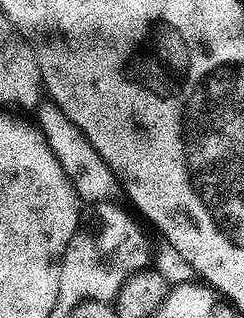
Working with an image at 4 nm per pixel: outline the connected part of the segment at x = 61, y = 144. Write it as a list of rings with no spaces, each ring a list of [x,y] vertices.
[[[40,102],[37,108],[38,115],[39,131],[47,138],[49,149],[53,149],[57,161],[61,161],[61,169],[65,169],[65,173],[73,177],[75,191],[79,194],[80,200],[87,205],[118,200],[121,195],[119,179],[113,173],[110,165],[101,157],[101,153],[97,153],[97,149],[93,149],[89,137],[85,137],[85,133],[81,129],[77,129],[77,125],[73,125],[73,121],[69,121],[69,117],[65,117],[65,113],[61,113],[61,109],[56,103]]]

